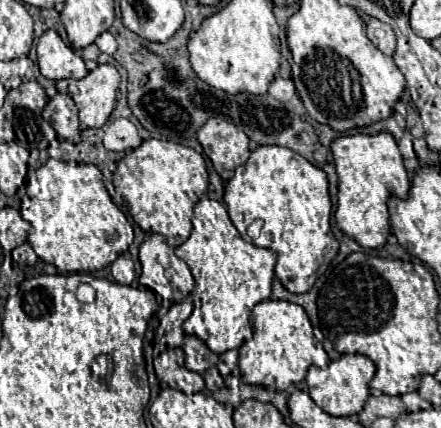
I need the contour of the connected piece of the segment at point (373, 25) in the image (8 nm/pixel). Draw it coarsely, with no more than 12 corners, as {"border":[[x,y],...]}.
{"border":[[380,20],[366,22],[366,36],[386,56],[396,50],[396,36]]}

